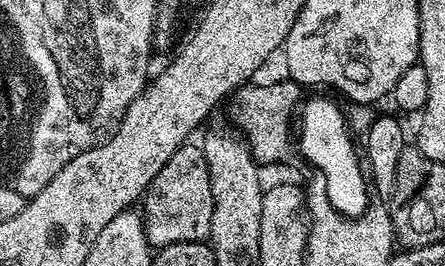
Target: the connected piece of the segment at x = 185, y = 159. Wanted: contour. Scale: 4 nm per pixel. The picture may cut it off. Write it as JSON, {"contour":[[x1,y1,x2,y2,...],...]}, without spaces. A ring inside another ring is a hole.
{"contour":[[203,146,179,147,158,169,158,177,144,191,142,214,148,246,159,249,175,243,202,243,208,239,214,217,214,193,210,185,210,169,206,165]]}

